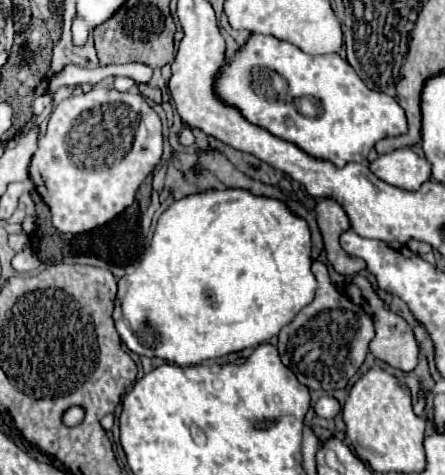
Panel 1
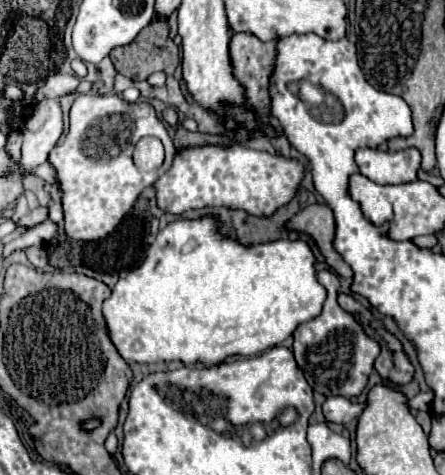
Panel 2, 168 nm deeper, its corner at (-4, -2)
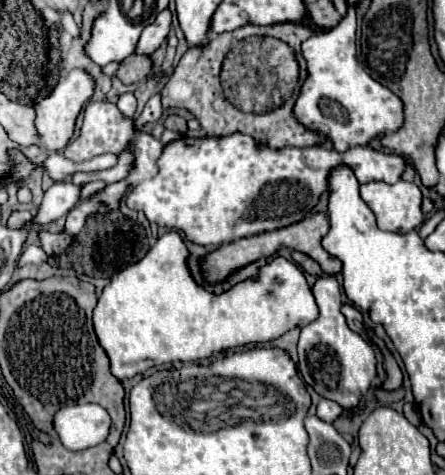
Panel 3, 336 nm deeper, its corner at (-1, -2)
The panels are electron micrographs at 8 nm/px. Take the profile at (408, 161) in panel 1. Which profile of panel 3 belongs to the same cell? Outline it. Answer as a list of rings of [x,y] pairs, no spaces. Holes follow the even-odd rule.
[[[233,133],[227,137],[181,137],[169,143],[163,149],[159,159],[159,173],[153,179],[139,183],[127,195],[127,205],[131,209],[143,211],[151,223],[157,223],[165,229],[177,229],[187,235],[189,241],[215,247],[223,245],[247,235],[273,231],[291,223],[301,221],[307,217],[313,207],[317,205],[319,195],[327,189],[327,173],[335,165],[349,165],[359,179],[359,183],[367,181],[383,181],[383,183],[397,183],[407,167],[407,159],[397,153],[375,151],[371,147],[351,147],[345,153],[335,153],[323,145],[313,147],[285,147],[285,149],[259,149],[255,141],[243,133]]]

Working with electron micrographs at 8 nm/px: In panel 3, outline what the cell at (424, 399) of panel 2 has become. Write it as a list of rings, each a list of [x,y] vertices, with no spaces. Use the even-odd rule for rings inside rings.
[[[321,399],[319,405],[317,405],[317,417],[327,421],[327,423],[333,423],[341,413],[343,413],[343,407],[339,403],[335,403],[335,401]]]

